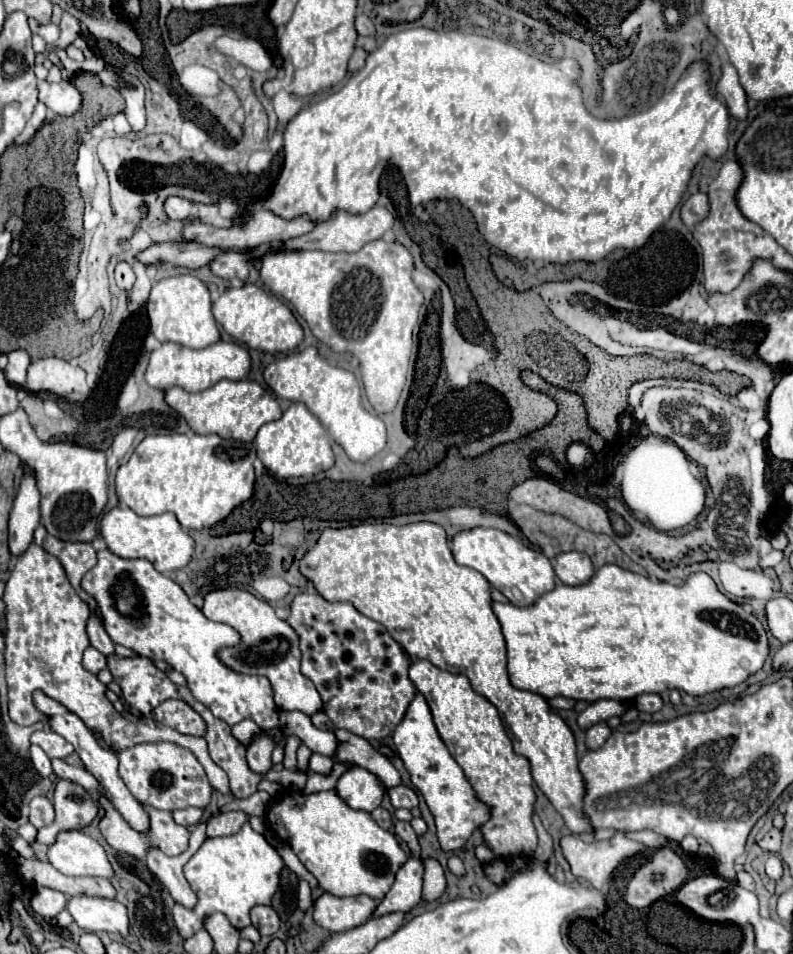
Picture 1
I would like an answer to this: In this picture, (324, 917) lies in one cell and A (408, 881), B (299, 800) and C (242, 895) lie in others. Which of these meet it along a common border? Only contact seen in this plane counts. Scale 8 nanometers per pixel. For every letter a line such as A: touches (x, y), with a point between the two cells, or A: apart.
A: touches (374, 909)
B: touches (352, 895)
C: apart

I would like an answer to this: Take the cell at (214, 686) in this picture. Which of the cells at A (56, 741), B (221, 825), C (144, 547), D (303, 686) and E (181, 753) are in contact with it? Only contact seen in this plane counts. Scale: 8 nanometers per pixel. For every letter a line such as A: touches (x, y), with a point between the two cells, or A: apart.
A: apart
B: apart
C: touches (138, 558)
D: touches (235, 644)
E: apart

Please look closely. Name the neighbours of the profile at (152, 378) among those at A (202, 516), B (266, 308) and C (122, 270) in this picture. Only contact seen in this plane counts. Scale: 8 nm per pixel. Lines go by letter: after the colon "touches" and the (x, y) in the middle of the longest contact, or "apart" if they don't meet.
A: apart
B: touches (240, 343)
C: apart

